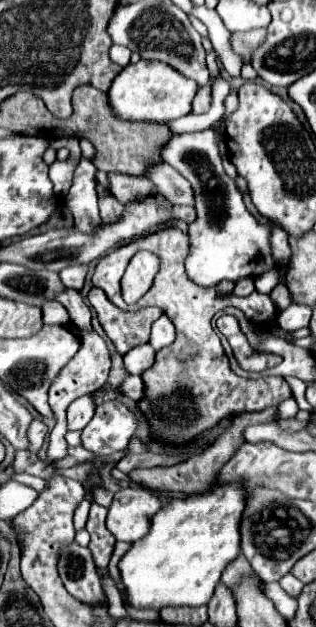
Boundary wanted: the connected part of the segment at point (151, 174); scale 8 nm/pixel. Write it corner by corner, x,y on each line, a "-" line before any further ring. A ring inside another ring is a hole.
151,162
147,166
147,178
155,184
155,190
159,194
165,194
165,198
173,204
183,204
183,206
193,206
193,190
191,184
177,174
169,164
165,162

